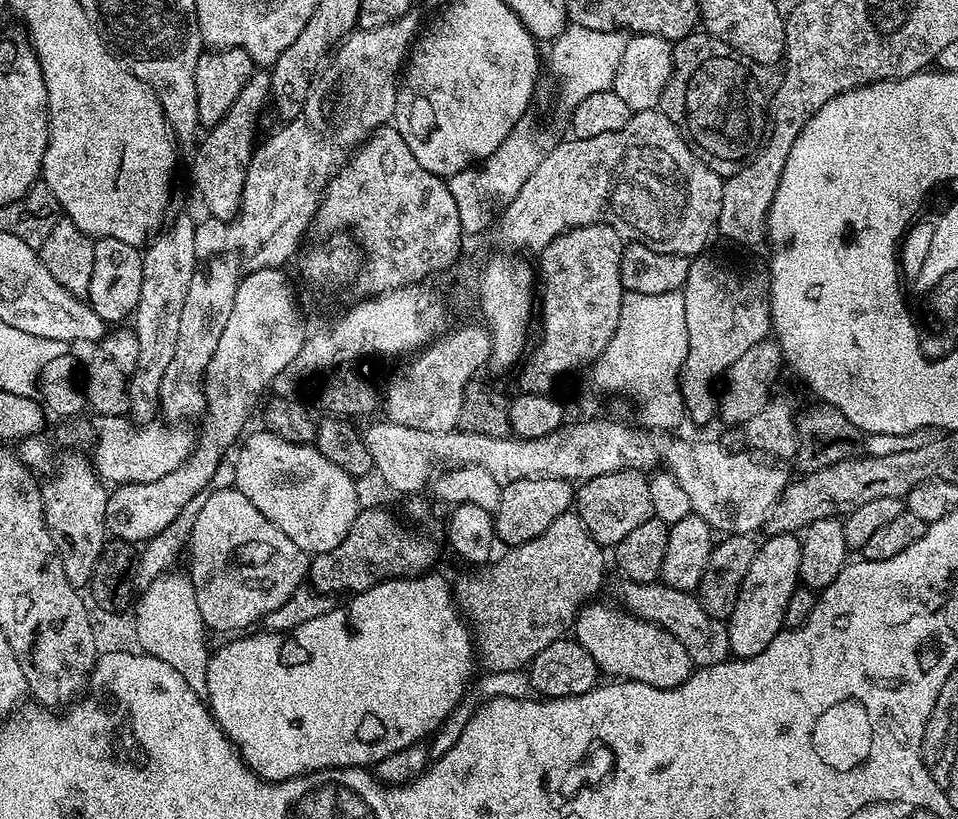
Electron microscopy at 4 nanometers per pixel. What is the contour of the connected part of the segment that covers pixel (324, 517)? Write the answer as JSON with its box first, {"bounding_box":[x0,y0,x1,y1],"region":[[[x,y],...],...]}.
{"bounding_box":[233,432,361,556],"region":[[[273,432],[249,433],[241,443],[233,485],[272,524],[310,556],[338,546],[361,511],[357,481],[322,456],[315,445],[278,438]]]}

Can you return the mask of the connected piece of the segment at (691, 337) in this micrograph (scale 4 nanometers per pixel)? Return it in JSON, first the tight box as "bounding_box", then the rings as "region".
{"bounding_box":[678,254,772,424],"region":[[[701,254],[691,261],[688,265],[688,273],[686,274],[686,282],[683,286],[684,301],[686,302],[686,334],[688,335],[688,353],[686,354],[686,362],[680,368],[678,377],[678,387],[680,396],[684,400],[684,410],[687,419],[693,420],[696,424],[708,424],[718,416],[718,396],[714,391],[712,393],[712,383],[719,381],[721,377],[727,373],[730,366],[734,366],[734,362],[738,362],[738,358],[742,358],[742,354],[746,354],[746,350],[750,350],[750,346],[758,346],[758,342],[769,339],[772,332],[772,311],[770,310],[770,302],[768,301],[768,274],[767,271],[760,272],[739,272],[736,268],[727,268],[724,264],[719,264],[716,260],[711,260],[708,254]]]}

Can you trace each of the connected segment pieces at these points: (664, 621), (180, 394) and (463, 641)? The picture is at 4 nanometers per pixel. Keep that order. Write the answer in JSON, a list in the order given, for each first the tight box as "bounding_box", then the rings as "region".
[{"bounding_box":[615,579,732,669],"region":[[[621,579],[619,583],[615,599],[639,620],[657,624],[670,634],[674,634],[674,638],[678,638],[678,642],[682,642],[682,646],[686,646],[693,665],[697,669],[714,666],[729,659],[732,647],[728,637],[727,623],[721,617],[708,616],[693,593],[674,590],[663,582],[639,584],[633,580]]]},{"bounding_box":[160,258,242,422],"region":[[[213,258],[197,270],[194,278],[190,278],[186,303],[182,306],[182,319],[178,325],[178,347],[160,383],[160,412],[165,421],[188,422],[191,416],[199,417],[204,412],[206,366],[210,366],[210,358],[214,358],[214,350],[218,350],[218,341],[222,338],[226,321],[230,319],[234,294],[242,277],[241,265],[236,265],[232,260],[235,259]]]},{"bounding_box":[206,574,478,782],"region":[[[421,574],[419,576],[403,576],[400,580],[383,580],[370,590],[357,592],[351,597],[349,604],[333,606],[326,614],[318,618],[310,618],[310,622],[302,622],[290,633],[281,635],[278,632],[259,630],[253,636],[240,634],[229,644],[213,651],[208,658],[206,670],[206,702],[213,717],[219,722],[220,729],[228,735],[236,745],[245,764],[257,772],[263,780],[279,782],[295,776],[307,776],[310,772],[321,772],[323,768],[368,768],[389,758],[395,752],[419,744],[431,734],[435,728],[444,724],[444,719],[455,710],[464,696],[464,691],[474,680],[472,667],[477,667],[478,653],[474,647],[474,633],[467,620],[460,615],[460,609],[454,603],[454,588],[440,576]]]}]

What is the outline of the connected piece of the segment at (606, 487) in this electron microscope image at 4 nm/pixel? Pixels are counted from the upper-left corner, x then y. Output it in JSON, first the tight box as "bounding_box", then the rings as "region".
{"bounding_box":[574,470,653,550],"region":[[[625,470],[596,476],[593,480],[583,481],[574,492],[574,511],[582,518],[586,530],[598,542],[600,547],[608,550],[630,530],[642,526],[642,522],[653,519],[650,502],[649,477],[640,470]]]}

